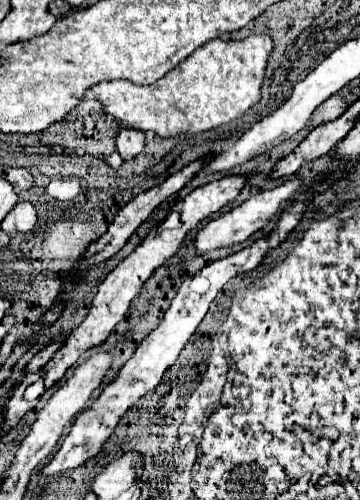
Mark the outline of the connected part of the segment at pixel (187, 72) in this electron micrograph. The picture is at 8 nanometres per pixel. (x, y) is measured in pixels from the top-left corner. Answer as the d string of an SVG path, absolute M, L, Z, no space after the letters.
M251 35L243 41L211 39L149 87L139 87L131 81L95 85L93 93L103 103L103 111L121 125L129 125L129 129L121 129L117 135L119 155L123 159L133 159L143 151L145 133L142 131L173 137L179 133L209 131L241 117L261 99L261 85L271 49L273 43L269 35Z

